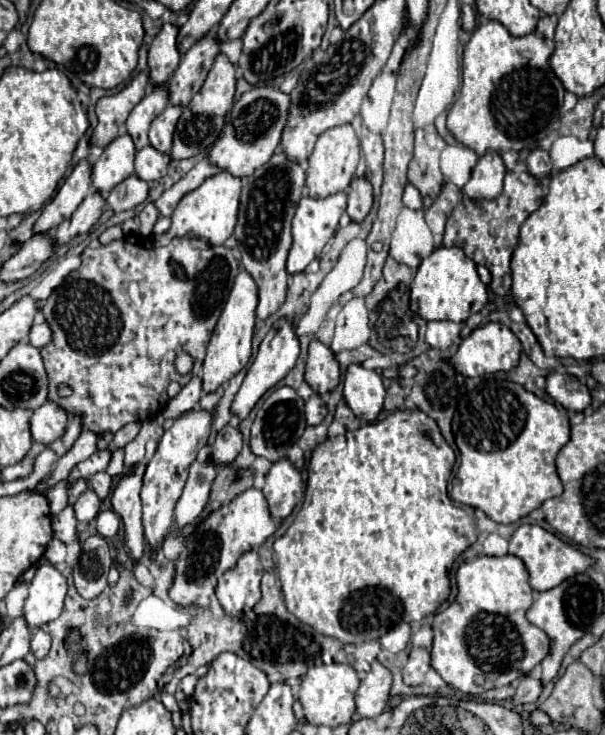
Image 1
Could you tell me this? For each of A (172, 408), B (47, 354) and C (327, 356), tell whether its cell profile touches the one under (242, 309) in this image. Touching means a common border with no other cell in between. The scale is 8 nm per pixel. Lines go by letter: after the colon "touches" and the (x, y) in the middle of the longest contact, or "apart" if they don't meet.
A: touches (201, 384)
B: touches (216, 324)
C: apart

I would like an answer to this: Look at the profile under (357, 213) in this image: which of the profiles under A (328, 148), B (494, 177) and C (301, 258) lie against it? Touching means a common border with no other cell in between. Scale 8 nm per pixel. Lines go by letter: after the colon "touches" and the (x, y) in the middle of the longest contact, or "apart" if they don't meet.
A: touches (351, 181)
B: apart
C: touches (346, 201)

